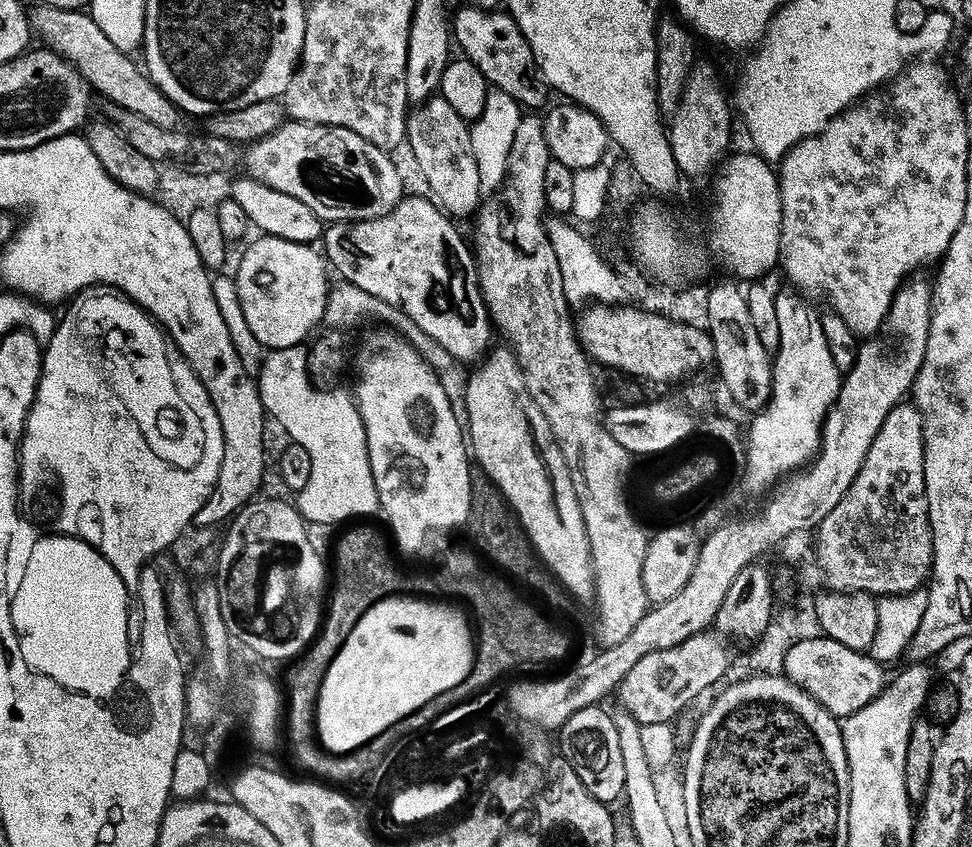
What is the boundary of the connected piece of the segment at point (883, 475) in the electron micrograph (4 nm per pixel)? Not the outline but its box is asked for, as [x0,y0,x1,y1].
[840,402,932,550]

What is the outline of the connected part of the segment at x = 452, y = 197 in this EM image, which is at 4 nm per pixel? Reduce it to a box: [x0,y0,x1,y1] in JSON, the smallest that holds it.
[406,95,482,217]

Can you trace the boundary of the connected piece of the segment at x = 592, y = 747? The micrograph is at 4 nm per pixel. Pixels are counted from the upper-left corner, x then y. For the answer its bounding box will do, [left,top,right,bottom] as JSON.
[558,706,624,805]

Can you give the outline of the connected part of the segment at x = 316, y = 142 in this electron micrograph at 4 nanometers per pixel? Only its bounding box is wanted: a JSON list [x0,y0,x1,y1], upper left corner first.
[242,120,406,222]

